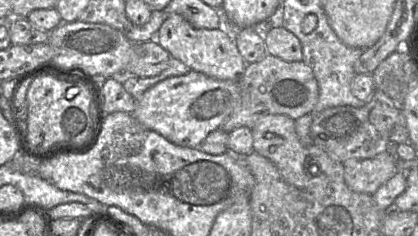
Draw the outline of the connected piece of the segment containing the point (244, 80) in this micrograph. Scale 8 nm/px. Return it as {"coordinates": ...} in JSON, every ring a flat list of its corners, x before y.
{"coordinates":[[271,55,247,64,238,84,238,104,220,126,220,129,227,133,242,126,252,129,257,121,266,115,286,115,295,120,310,114,319,96,318,84,307,64,303,61,286,62]]}

